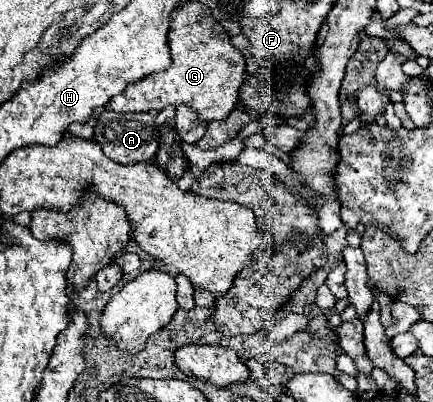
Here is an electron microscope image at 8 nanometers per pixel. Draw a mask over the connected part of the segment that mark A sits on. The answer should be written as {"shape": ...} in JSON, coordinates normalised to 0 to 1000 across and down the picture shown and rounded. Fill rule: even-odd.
{"shape":[[[349,274],[339,284],[312,284],[312,279],[238,279],[224,294],[219,313],[219,348],[233,353],[242,388],[252,388],[266,403],[279,408],[307,408],[307,403],[335,403],[358,393],[367,373],[367,308],[363,308],[363,274]]]}

